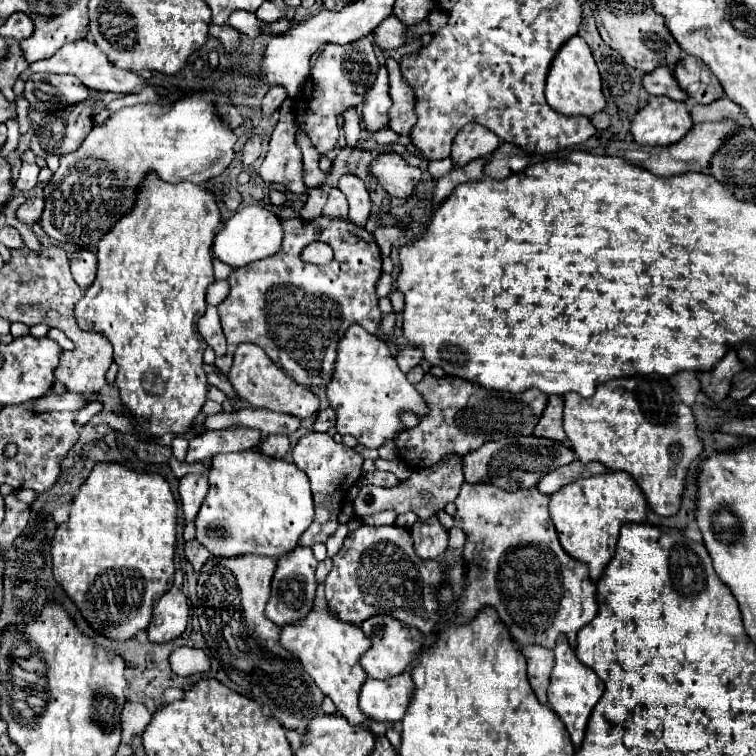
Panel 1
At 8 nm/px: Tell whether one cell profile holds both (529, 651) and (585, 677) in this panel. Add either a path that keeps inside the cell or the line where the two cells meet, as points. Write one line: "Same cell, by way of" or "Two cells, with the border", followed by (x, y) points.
Two cells, with the border (548, 705), (547, 692), (549, 687), (550, 675), (555, 661), (555, 655), (553, 650)

